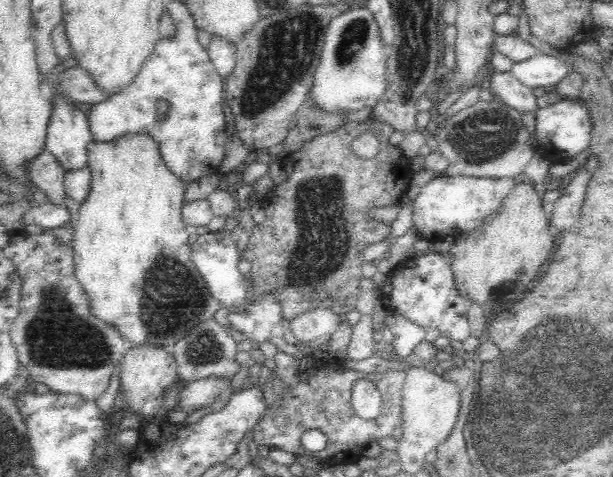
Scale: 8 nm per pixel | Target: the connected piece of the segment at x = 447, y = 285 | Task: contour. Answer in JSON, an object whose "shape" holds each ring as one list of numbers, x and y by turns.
{"shape":[[431,250,398,263,389,273,393,275,391,283,394,288,390,294,381,294,380,301,387,310,402,314,404,318,426,328,426,332,437,329,441,336,457,342,470,336,467,313,470,300,456,288,449,262,448,255]]}

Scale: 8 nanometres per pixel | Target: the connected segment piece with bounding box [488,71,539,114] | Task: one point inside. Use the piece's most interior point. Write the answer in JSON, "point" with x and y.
{"point":[504,86]}

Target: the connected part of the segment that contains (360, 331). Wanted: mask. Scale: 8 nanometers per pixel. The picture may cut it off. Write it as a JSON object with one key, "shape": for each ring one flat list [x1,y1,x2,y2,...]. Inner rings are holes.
{"shape":[[361,314,360,320,351,328,351,339,347,346,346,360,362,361,373,356,376,351,372,327,373,318,370,314]]}

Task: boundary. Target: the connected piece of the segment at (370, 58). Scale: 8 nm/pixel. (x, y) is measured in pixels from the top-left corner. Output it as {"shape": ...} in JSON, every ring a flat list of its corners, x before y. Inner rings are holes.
{"shape":[[352,8,346,14,336,16,328,27,314,88,308,99,330,112,336,108,345,108,350,112,372,108,389,86,386,75,388,58,380,25,368,8]]}

